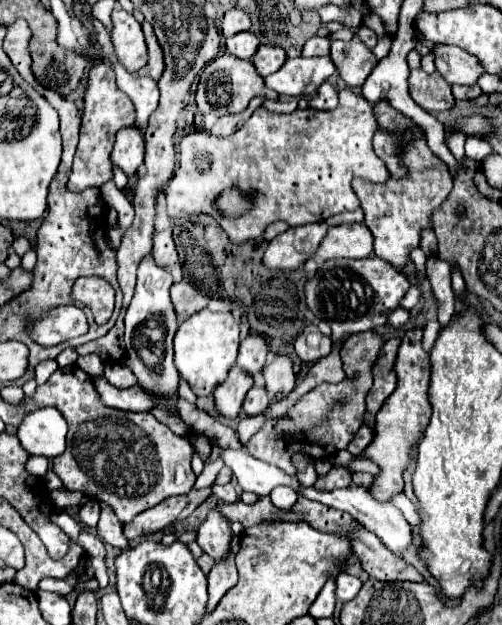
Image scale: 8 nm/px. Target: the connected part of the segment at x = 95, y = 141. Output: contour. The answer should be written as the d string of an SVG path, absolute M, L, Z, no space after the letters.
M98 63L88 73L88 87L84 91L84 111L82 111L82 127L80 127L80 143L74 155L72 173L68 179L68 189L78 193L88 187L102 187L112 181L112 163L110 151L114 143L114 135L124 127L134 127L134 105L126 93L116 87L114 71L108 63Z

